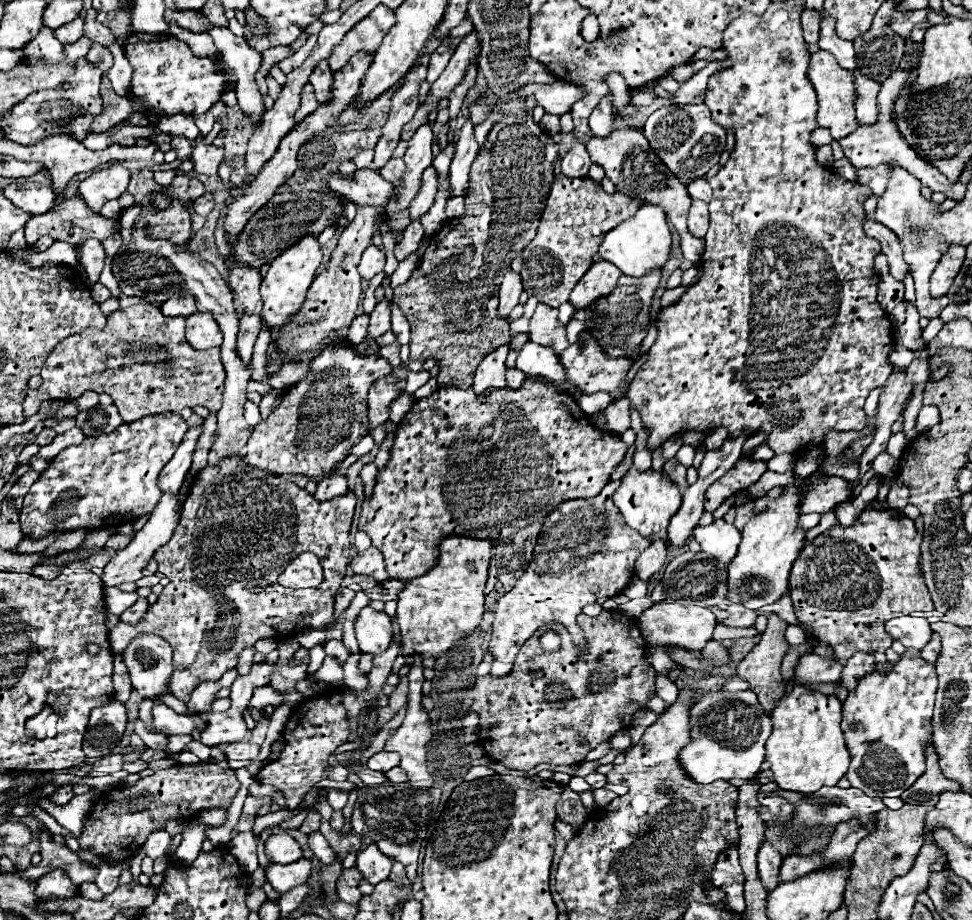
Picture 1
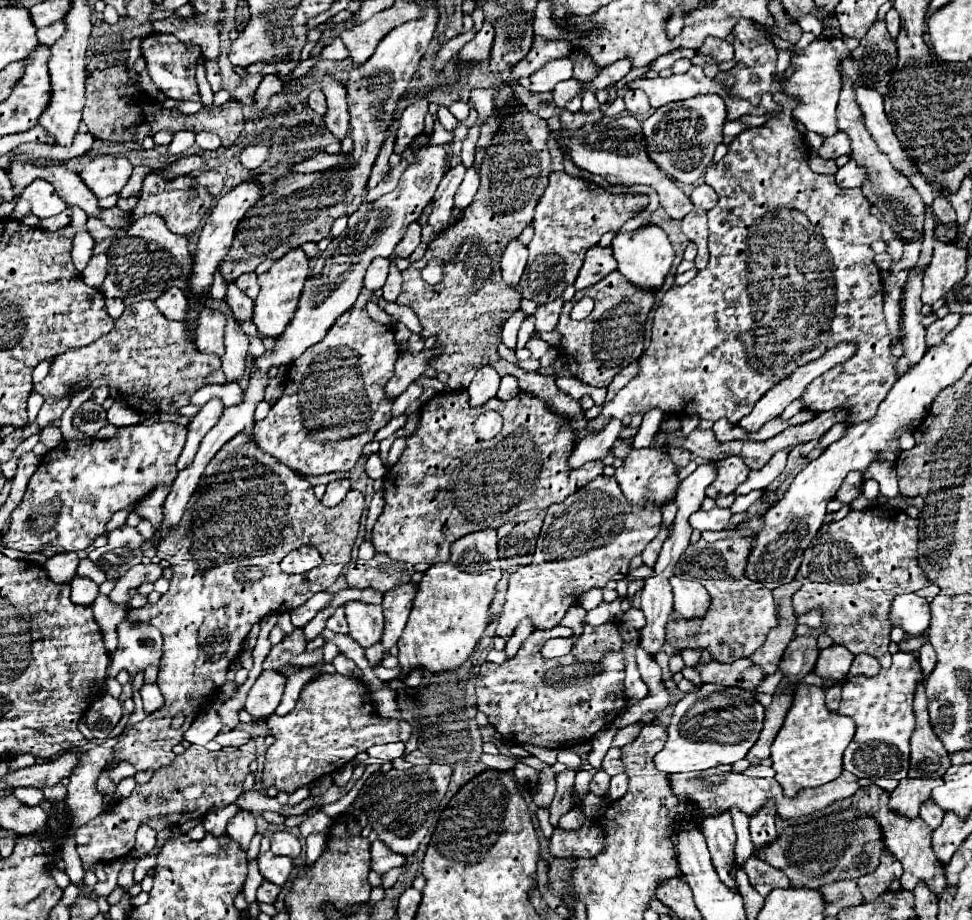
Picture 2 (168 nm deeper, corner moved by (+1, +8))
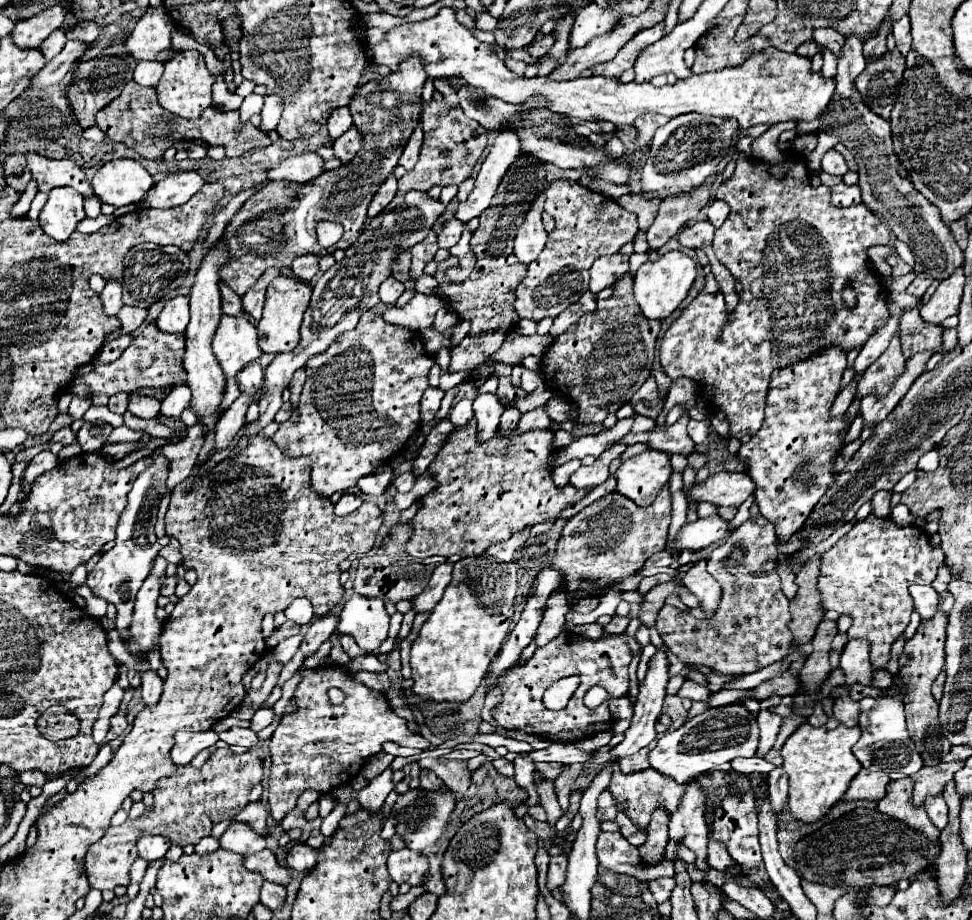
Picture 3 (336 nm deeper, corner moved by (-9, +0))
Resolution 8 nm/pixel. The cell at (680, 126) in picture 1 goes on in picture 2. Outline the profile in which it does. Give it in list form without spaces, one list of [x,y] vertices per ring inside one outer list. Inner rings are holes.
[[[718,94],[694,96],[682,102],[670,102],[654,110],[642,124],[648,156],[674,180],[694,184],[712,164],[716,146],[722,142],[722,124],[726,120],[726,104]]]

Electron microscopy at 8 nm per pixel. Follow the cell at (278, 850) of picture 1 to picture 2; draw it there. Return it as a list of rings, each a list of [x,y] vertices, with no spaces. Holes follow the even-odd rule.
[[[274,832],[270,836],[272,842],[272,852],[278,856],[288,856],[288,858],[298,858],[300,854],[300,840],[292,832]]]

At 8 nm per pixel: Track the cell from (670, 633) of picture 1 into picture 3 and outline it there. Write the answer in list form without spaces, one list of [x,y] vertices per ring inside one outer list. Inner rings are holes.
[[[698,560],[684,572],[684,586],[700,600],[700,608],[706,612],[714,612],[722,598],[722,586],[718,580],[706,570],[706,560]]]

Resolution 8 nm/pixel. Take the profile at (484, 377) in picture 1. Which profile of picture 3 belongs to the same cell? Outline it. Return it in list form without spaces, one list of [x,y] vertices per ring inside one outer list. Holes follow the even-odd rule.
[[[480,394],[474,400],[474,418],[478,422],[478,442],[490,440],[498,432],[498,420],[504,412],[504,406],[494,394]]]

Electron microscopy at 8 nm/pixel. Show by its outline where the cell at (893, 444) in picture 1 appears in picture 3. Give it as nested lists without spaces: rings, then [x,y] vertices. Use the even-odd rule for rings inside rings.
[[[930,450],[930,452],[926,452],[926,454],[920,458],[920,462],[918,462],[918,470],[932,472],[932,470],[938,468],[938,462],[940,462],[940,458],[938,458],[936,450]]]

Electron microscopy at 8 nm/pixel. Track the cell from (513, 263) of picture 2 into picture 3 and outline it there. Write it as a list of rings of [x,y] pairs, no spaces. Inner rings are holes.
[[[540,192],[532,202],[514,238],[514,254],[520,258],[522,264],[530,264],[544,250],[548,234],[542,226],[542,210],[544,210],[544,192]]]

